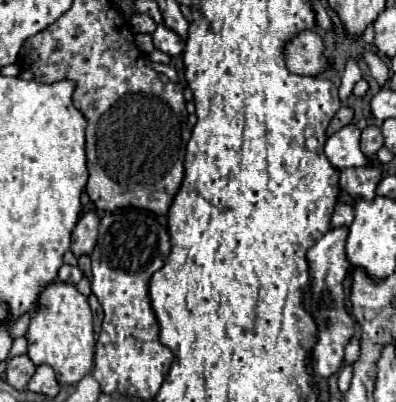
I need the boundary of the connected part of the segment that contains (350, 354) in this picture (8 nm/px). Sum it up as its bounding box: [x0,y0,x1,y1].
[345,337,359,365]

